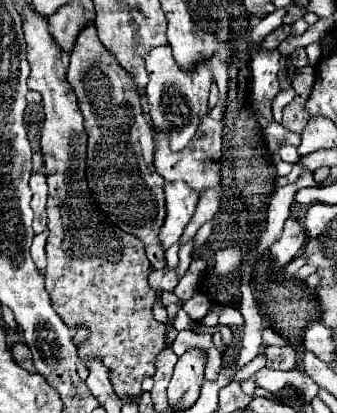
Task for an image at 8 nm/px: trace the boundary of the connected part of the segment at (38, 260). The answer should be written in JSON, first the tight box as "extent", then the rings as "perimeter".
{"extent":[31,233,47,269],"perimeter":[[[39,233],[39,235],[35,235],[33,245],[31,245],[31,257],[33,257],[37,269],[45,269],[45,265],[47,265],[47,259],[45,259],[45,239],[47,239],[47,233]]]}

